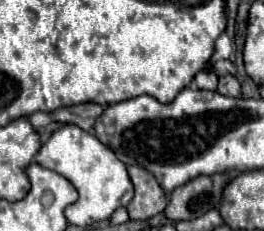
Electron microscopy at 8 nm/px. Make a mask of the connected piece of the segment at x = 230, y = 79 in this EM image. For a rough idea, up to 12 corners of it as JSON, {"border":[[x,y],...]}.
{"border":[[233,75],[221,77],[217,91],[241,97],[241,85]]}

